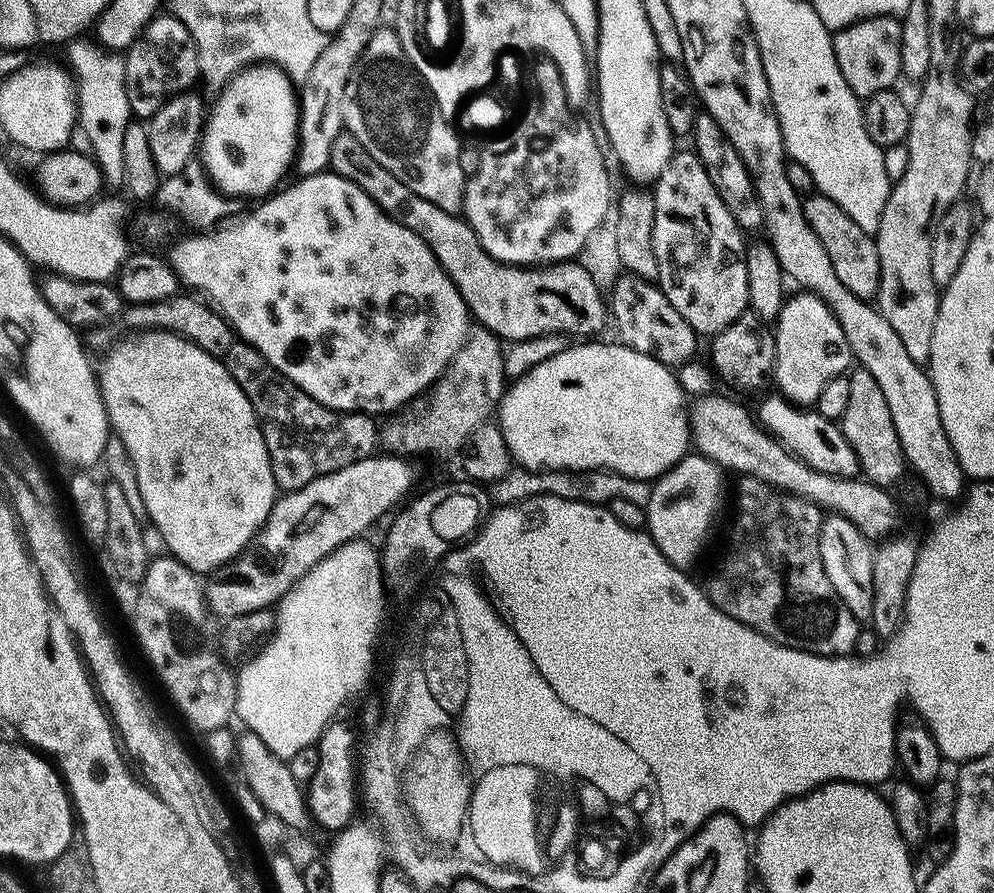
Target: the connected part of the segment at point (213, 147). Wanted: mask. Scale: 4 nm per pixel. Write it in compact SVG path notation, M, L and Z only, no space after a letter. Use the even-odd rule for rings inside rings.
M261 63L259 66L248 67L240 75L234 77L231 84L219 93L218 98L220 98L220 101L217 102L216 109L213 112L211 109L210 115L207 117L202 143L198 149L208 179L228 198L247 198L246 196L260 196L256 198L271 197L285 183L285 181L283 182L284 175L288 171L290 173L293 171L296 163L296 149L300 147L300 101L298 99L297 85L282 68L275 67L270 63Z

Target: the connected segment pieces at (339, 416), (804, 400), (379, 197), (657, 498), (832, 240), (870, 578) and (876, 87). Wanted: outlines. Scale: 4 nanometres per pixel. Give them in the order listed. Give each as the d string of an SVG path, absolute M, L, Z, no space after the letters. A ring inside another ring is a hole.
M237 342L233 344L226 357L226 363L234 382L242 386L246 398L256 411L260 420L260 428L266 438L266 446L270 454L270 462L274 470L276 487L281 493L297 492L310 482L318 482L318 478L326 478L326 474L334 474L346 470L346 466L354 466L363 460L371 460L377 455L378 449L378 424L373 417L362 412L336 412L319 404L306 390L302 390L290 378L282 375L259 350L251 344Z
M800 294L787 301L780 312L780 319L775 321L774 335L776 338L776 378L775 387L779 395L784 399L805 410L819 405L822 398L822 390L830 386L840 376L845 375L853 367L854 357L850 342L846 342L846 330L838 322L838 318L832 312L830 306L817 296Z
M342 134L338 138L338 142L334 142L334 154L330 168L335 175L354 182L354 186L361 188L392 220L406 226L406 230L418 234L428 243L430 250L436 255L436 261L446 270L446 274L454 282L454 286L458 286L475 323L481 329L499 336L501 341L519 342L554 335L565 335L569 338L580 336L576 338L584 340L599 337L596 335L602 333L607 324L610 324L610 310L603 289L597 286L592 274L589 274L581 263L565 262L532 267L500 263L485 250L467 220L442 210L438 206L434 206L434 202L423 200L421 196L414 194L414 190L410 190L410 186L406 186L406 182L394 178L394 174L390 174L390 170L383 168L366 151L364 143L355 134Z
M689 454L684 457L681 464L674 465L666 475L652 484L652 497L646 509L648 513L647 535L666 554L666 558L675 568L692 570L700 560L708 539L712 536L712 527L720 516L720 507L724 504L724 476L725 469L712 460L707 460L699 454Z
M812 194L804 200L804 213L818 238L822 238L822 246L826 246L826 254L830 254L830 262L834 262L834 274L859 300L872 302L880 295L882 282L882 262L878 258L876 237L866 234L842 206L838 206L830 198Z
M832 514L825 519L820 548L826 572L840 595L840 600L854 613L857 620L871 621L876 598L874 582L876 552L873 545L844 516Z
M879 16L878 18L870 18L869 20L861 20L859 24L851 24L849 28L843 28L841 32L833 35L834 54L838 58L838 70L842 70L842 78L846 78L846 86L850 86L850 90L854 90L854 94L861 98L871 98L879 92L887 92L897 87L896 83L902 80L902 36L904 34L904 25L897 17Z

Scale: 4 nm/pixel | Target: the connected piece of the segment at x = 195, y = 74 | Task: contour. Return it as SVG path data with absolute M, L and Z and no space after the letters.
M161 14L152 21L152 25L145 30L140 39L132 45L126 56L126 78L128 79L128 97L133 113L140 118L151 118L156 111L169 100L197 87L196 82L201 79L199 70L199 48L186 26L174 15Z

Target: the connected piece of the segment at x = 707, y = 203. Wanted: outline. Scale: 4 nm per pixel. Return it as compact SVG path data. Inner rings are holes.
M677 151L668 169L654 185L656 221L654 222L654 250L658 254L660 279L658 286L670 298L670 306L690 322L697 337L715 338L722 330L734 326L738 318L749 311L750 278L748 277L748 253L745 233L737 224L726 202L720 196L706 166L695 151Z

